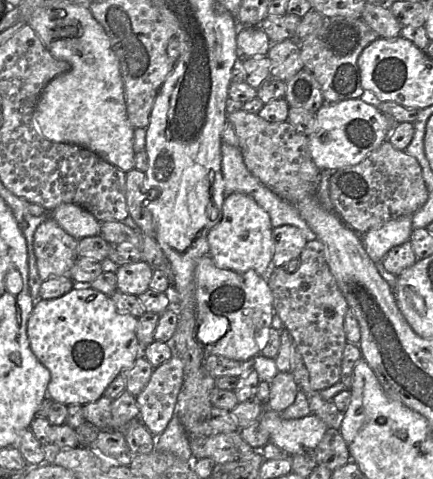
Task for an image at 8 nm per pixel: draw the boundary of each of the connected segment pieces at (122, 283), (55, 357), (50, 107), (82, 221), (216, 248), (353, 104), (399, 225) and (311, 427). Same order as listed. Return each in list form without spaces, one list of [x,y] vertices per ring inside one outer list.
[[[144,260],[120,266],[116,271],[117,290],[138,296],[149,289],[153,268]]]
[[[74,287],[68,293],[54,299],[38,299],[27,322],[27,335],[31,350],[50,371],[48,396],[56,402],[85,405],[104,395],[109,384],[124,371],[130,369],[142,354],[144,347],[137,339],[138,318],[117,309],[111,297],[93,288]]]
[[[60,2],[54,3],[51,7],[45,8],[39,12],[36,12],[30,19],[28,25],[35,31],[38,37],[41,39],[48,51],[58,60],[65,61],[69,64],[70,69],[55,77],[51,80],[43,89],[39,100],[37,102],[34,111],[34,121],[40,131],[40,133],[48,140],[56,143],[68,143],[86,148],[101,158],[103,158],[108,163],[119,168],[123,172],[129,172],[135,167],[135,152],[133,149],[134,143],[134,127],[131,125],[125,102],[125,94],[123,87],[123,80],[121,77],[118,60],[111,48],[111,43],[108,35],[106,34],[103,27],[95,20],[88,8],[71,4],[70,2]]]
[[[61,204],[51,212],[51,217],[77,240],[100,235],[101,222],[80,206]]]
[[[231,193],[226,195],[220,222],[207,236],[209,256],[222,269],[244,273],[255,270],[267,277],[272,268],[273,235],[269,214],[249,195]]]
[[[361,98],[324,103],[314,117],[314,130],[308,136],[308,144],[312,159],[320,170],[338,170],[360,163],[392,132],[393,121],[377,106]]]
[[[413,215],[400,216],[361,235],[365,251],[373,262],[379,262],[390,249],[409,241],[414,230],[412,217]]]
[[[270,409],[263,411],[259,422],[261,427],[268,432],[269,441],[288,456],[304,451],[315,451],[328,429],[316,415],[286,419],[280,413]]]

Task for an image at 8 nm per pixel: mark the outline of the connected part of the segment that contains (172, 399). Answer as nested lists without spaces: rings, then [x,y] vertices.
[[[173,354],[168,361],[153,369],[148,383],[136,396],[139,419],[155,438],[164,431],[175,413],[183,381],[183,362]]]

